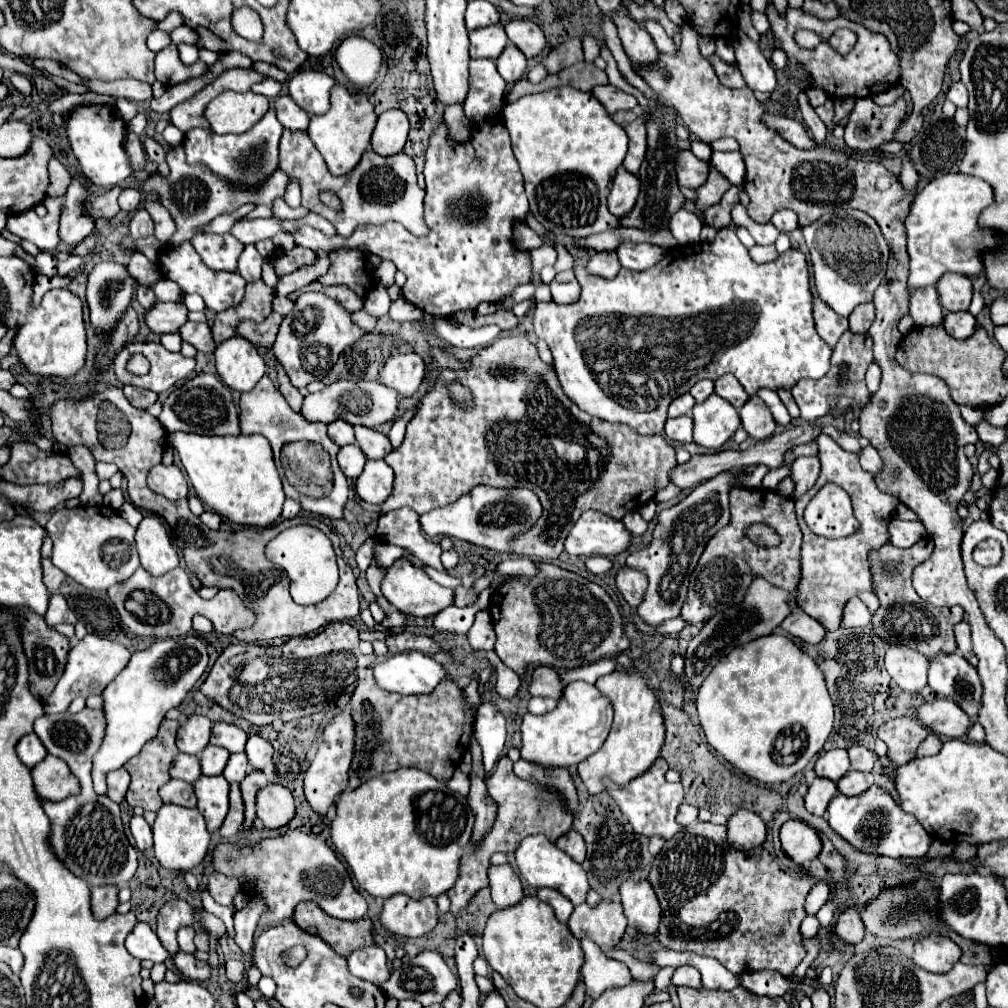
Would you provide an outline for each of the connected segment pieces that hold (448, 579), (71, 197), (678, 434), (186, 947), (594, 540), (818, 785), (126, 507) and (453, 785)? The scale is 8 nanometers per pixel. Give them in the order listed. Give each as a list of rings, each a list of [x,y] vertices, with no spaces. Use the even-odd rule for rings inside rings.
[[[422,566],[422,570],[424,570],[434,582],[438,582],[438,584],[442,584],[442,586],[448,586],[448,588],[456,588],[456,586],[460,586],[460,580],[458,580],[456,576],[452,576],[452,574],[436,572],[436,570],[430,568],[430,566]]]
[[[72,180],[68,192],[66,192],[66,212],[60,218],[60,242],[66,244],[68,248],[76,246],[78,242],[82,242],[88,234],[94,232],[94,220],[90,216],[84,214],[82,210],[82,202],[86,198],[86,188],[80,184],[80,180]]]
[[[682,416],[682,418],[670,418],[666,422],[666,436],[676,442],[692,442],[692,418]]]
[[[180,928],[178,930],[178,944],[180,944],[180,950],[182,952],[188,952],[188,954],[192,954],[192,952],[196,952],[196,948],[194,948],[194,934],[196,934],[196,930],[194,928]]]
[[[586,510],[578,522],[572,526],[564,546],[566,546],[566,552],[568,554],[574,554],[574,556],[614,556],[614,554],[620,554],[622,550],[628,550],[630,546],[630,534],[626,532],[624,524],[602,514],[602,512],[596,512],[596,510]]]
[[[814,778],[814,782],[808,788],[808,794],[804,798],[806,800],[806,810],[816,814],[816,816],[822,816],[826,812],[828,802],[834,798],[836,792],[838,792],[836,782],[826,780],[826,778]]]
[[[128,501],[120,507],[119,513],[130,525],[135,528],[138,527],[138,524],[144,518],[141,511]]]
[[[460,768],[454,770],[454,776],[450,778],[448,782],[448,788],[462,794],[462,796],[468,796],[468,790],[470,790],[470,780],[468,780],[468,774],[464,774]]]

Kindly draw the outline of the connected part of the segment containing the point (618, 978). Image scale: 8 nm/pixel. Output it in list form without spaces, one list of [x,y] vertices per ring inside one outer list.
[[[584,938],[580,940],[584,950],[584,966],[582,966],[582,980],[586,984],[586,996],[596,1000],[606,988],[624,988],[630,984],[632,976],[624,962],[608,958],[598,944]]]

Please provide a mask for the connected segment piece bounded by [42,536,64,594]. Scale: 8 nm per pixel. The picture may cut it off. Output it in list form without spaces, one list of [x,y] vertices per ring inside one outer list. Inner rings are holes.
[[[46,536],[44,538],[44,546],[42,546],[42,566],[44,566],[44,584],[46,588],[50,590],[50,594],[56,594],[62,580],[64,580],[64,574],[60,572],[60,568],[56,568],[52,564],[52,544],[50,544],[50,538]]]

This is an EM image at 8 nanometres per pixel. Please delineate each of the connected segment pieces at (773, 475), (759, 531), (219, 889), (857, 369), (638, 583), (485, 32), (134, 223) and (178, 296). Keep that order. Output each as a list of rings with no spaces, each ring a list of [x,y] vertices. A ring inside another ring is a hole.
[[[784,466],[784,468],[780,468],[780,470],[772,470],[772,472],[768,472],[766,476],[764,476],[764,486],[766,488],[770,488],[770,490],[774,490],[776,488],[776,484],[784,478],[784,476],[788,476],[788,468]]]
[[[760,524],[750,526],[750,528],[748,528],[748,534],[750,534],[750,536],[754,538],[754,542],[760,544],[760,546],[774,546],[774,544],[778,544],[776,532],[774,532],[772,528],[768,528],[768,526],[760,526]]]
[[[214,872],[208,880],[210,896],[222,906],[232,906],[234,894],[238,894],[240,890],[242,890],[242,880],[238,880],[238,878],[228,878],[224,874]]]
[[[850,330],[844,332],[844,336],[838,340],[838,344],[832,350],[832,366],[826,376],[820,380],[798,380],[798,384],[792,390],[792,396],[800,408],[800,418],[814,422],[820,416],[826,416],[828,412],[836,408],[854,408],[860,410],[868,404],[870,392],[866,388],[866,368],[872,362],[872,340],[870,334],[854,334]]]
[[[624,566],[616,574],[616,588],[632,608],[642,604],[642,596],[646,592],[646,586],[648,586],[648,578],[640,570]]]
[[[492,24],[486,28],[478,28],[470,32],[470,58],[492,58],[496,60],[504,46],[508,44],[508,36],[504,24]]]
[[[140,208],[132,220],[130,220],[130,232],[132,232],[132,238],[146,238],[150,234],[154,234],[154,222],[150,218],[150,214]]]
[[[162,278],[156,286],[152,286],[152,290],[156,290],[154,292],[156,297],[164,302],[177,302],[178,300],[182,300],[182,292],[180,292],[180,288],[172,280]]]

